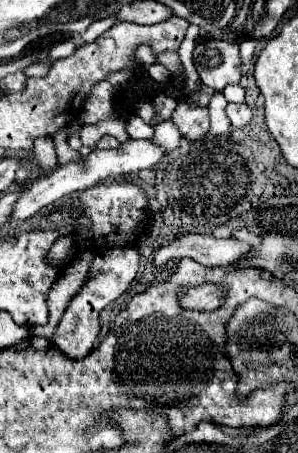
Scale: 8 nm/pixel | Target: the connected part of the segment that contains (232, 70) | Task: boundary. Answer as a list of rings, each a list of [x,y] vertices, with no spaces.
[[[217,39],[203,41],[193,51],[193,65],[201,81],[213,91],[223,91],[229,83],[239,83],[241,61],[239,47]]]

